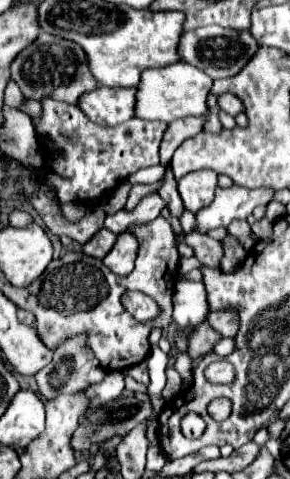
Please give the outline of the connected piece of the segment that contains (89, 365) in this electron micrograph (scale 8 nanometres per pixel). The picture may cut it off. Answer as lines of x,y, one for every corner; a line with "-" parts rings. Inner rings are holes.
76,335
76,337
66,339
64,343
60,343
54,349
52,361
36,375
36,383
40,387
38,393
44,399
54,399
60,393
78,393
84,387
88,387
88,385
98,383
98,381
104,379
106,371
100,367
98,359
94,359
94,353
86,347
86,339
88,339
86,335

